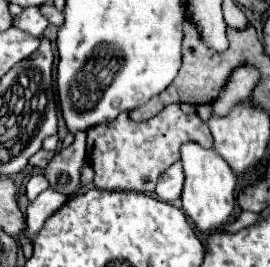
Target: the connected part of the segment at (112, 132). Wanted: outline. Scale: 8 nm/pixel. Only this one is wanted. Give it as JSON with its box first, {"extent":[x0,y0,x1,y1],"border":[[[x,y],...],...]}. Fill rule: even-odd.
{"extent":[87,104,213,192],"border":[[[177,104],[167,106],[147,122],[133,122],[127,114],[117,116],[111,124],[103,124],[87,132],[87,156],[95,170],[93,184],[101,190],[153,192],[159,176],[181,158],[181,146],[187,142],[211,148],[213,140],[207,124],[201,122],[199,116],[185,114]]]}

